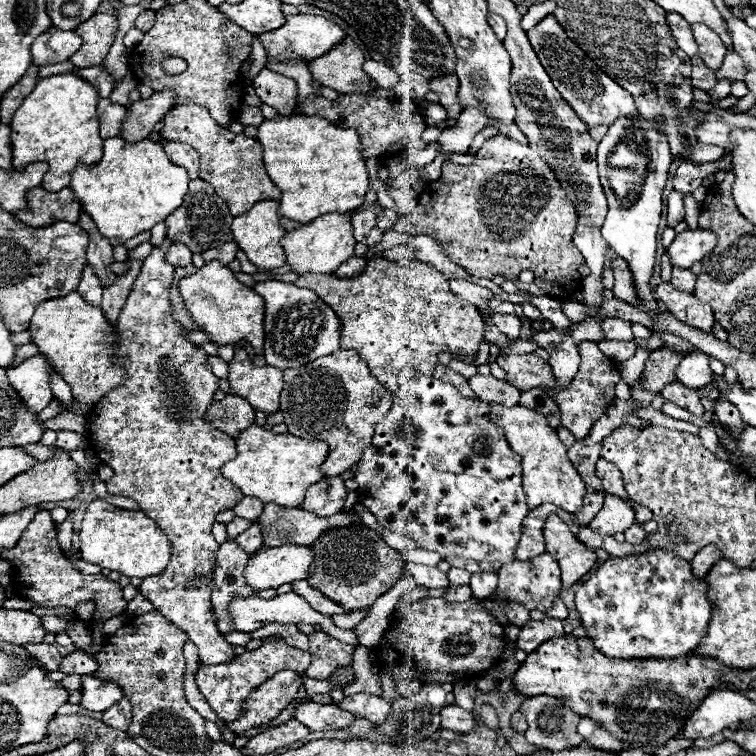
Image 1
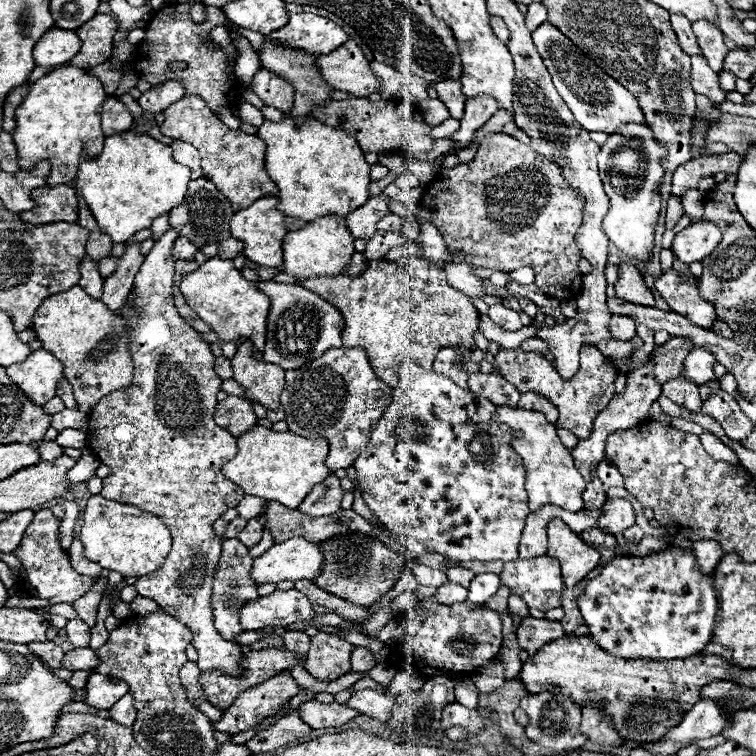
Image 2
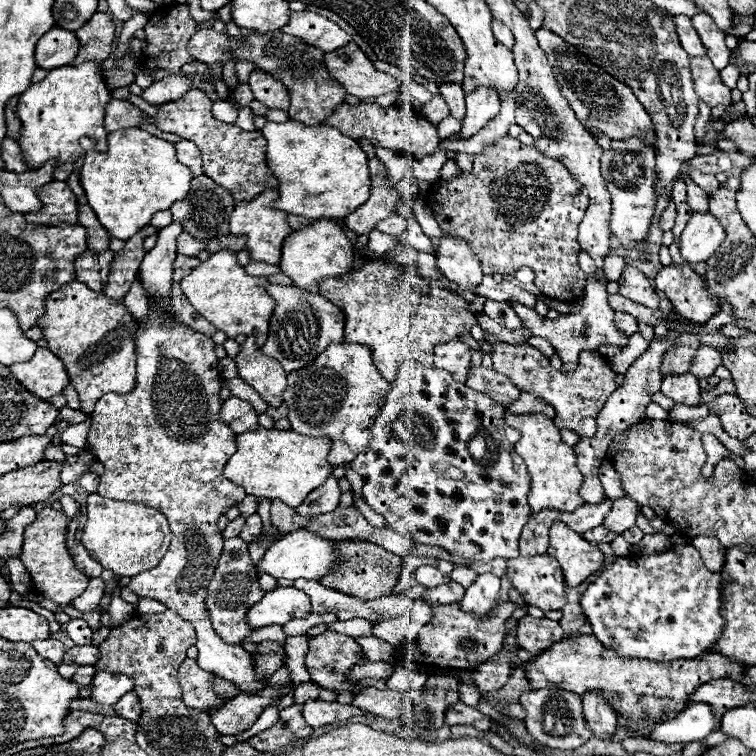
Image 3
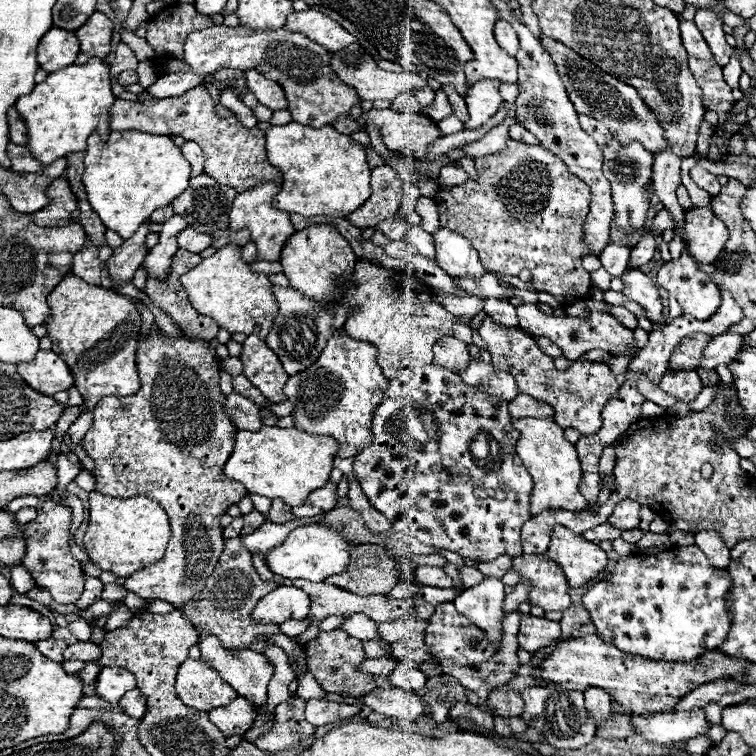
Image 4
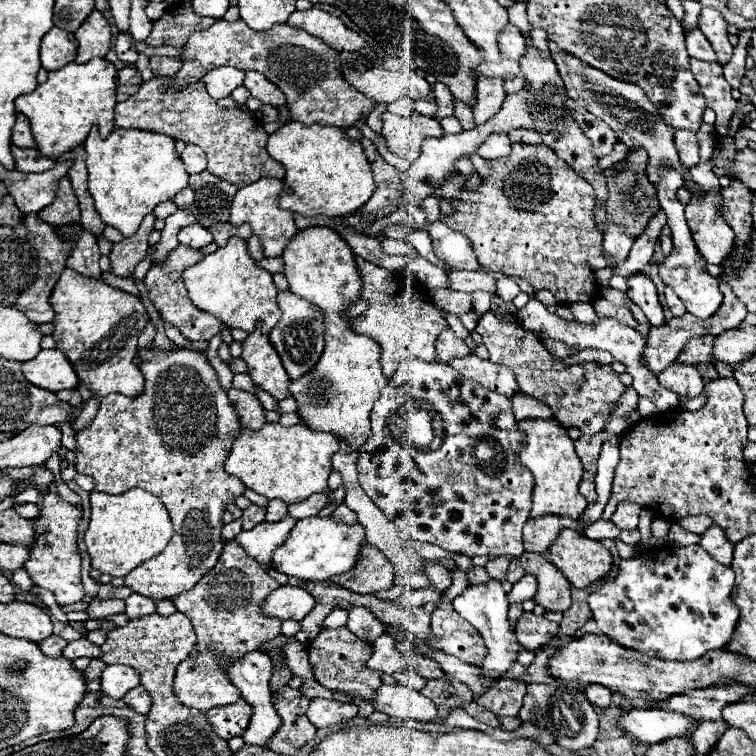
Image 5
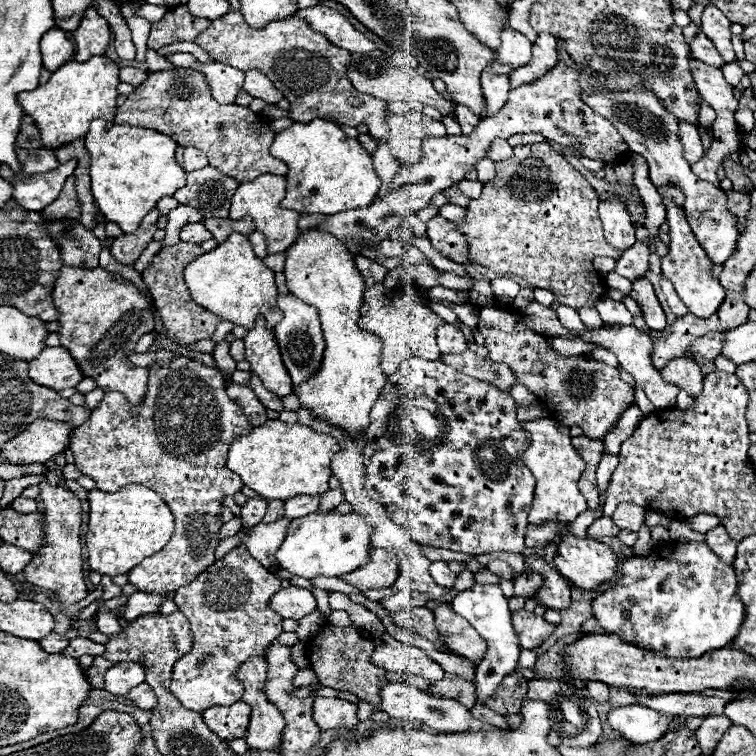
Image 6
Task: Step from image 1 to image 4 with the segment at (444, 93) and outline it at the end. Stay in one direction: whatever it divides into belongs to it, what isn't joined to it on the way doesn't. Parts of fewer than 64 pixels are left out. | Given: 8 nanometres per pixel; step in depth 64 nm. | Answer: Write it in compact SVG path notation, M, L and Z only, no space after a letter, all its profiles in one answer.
M444 86L444 92L448 94L448 100L450 100L450 104L452 104L452 114L454 114L456 118L460 118L462 122L468 122L468 110L466 110L464 98L462 98L452 86Z

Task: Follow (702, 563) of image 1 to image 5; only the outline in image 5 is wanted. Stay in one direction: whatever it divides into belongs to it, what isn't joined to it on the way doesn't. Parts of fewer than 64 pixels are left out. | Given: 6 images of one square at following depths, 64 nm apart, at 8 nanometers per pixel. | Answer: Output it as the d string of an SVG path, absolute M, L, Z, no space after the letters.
M710 526L702 536L700 536L700 546L704 550L708 550L708 554L712 554L720 564L730 566L732 562L732 554L734 554L734 544L730 544L726 540L726 534L722 528L718 526Z

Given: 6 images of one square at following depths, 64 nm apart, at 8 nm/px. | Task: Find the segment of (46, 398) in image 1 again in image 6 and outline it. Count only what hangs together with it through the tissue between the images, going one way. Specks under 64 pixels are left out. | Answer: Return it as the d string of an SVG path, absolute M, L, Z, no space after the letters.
M46 346L38 358L28 362L28 372L36 384L52 390L76 386L84 378L76 360L62 346Z

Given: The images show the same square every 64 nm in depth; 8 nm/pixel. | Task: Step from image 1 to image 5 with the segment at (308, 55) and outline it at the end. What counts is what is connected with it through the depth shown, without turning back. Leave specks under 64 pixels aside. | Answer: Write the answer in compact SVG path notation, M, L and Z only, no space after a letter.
M320 8L296 10L290 14L288 24L302 28L316 38L322 38L328 46L336 50L362 50L368 46L366 40L362 40L360 34L346 28L346 24L340 18Z

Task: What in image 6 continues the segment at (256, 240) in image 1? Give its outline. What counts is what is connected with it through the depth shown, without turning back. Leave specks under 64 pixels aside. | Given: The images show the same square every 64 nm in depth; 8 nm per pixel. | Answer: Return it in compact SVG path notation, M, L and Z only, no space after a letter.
M262 174L256 180L244 182L236 188L234 196L232 196L232 208L230 208L230 218L232 220L240 220L242 216L250 216L256 222L256 230L264 232L266 242L268 242L268 254L276 254L276 252L284 252L286 248L290 248L294 244L294 240L300 236L298 230L298 218L300 212L296 210L288 210L282 208L280 202L284 200L286 194L286 178L284 176L276 176L276 174Z

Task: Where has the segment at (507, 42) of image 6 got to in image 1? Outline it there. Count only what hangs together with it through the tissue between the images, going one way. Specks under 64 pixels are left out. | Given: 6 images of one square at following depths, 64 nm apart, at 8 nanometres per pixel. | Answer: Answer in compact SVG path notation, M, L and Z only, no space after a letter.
M488 14L488 24L492 26L492 30L496 32L496 36L500 38L500 40L504 40L506 38L506 22L504 22L504 18L502 16L498 16L498 14Z

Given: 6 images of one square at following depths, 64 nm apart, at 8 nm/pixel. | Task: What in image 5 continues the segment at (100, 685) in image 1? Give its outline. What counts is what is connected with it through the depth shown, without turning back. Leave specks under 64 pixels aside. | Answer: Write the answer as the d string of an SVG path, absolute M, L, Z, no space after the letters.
M110 664L102 672L102 692L110 698L124 698L124 694L136 686L140 686L140 676L132 666Z

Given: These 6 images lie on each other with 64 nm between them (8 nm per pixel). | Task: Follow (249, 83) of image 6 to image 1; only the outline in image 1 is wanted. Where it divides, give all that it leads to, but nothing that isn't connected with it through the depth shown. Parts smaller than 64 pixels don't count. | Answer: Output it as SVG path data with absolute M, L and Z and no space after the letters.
M262 70L254 80L252 86L260 100L272 106L280 116L290 116L296 108L296 82L292 78L280 76L272 70Z

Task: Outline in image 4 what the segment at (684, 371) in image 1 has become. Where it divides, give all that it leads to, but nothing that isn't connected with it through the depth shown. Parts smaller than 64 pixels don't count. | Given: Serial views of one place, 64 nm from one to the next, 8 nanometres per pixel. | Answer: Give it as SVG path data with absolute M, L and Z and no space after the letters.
M724 332L712 338L712 342L704 348L704 358L700 362L702 368L712 370L718 364L728 364L732 360L738 358L740 350L744 348L744 338L742 334L734 334L734 332Z

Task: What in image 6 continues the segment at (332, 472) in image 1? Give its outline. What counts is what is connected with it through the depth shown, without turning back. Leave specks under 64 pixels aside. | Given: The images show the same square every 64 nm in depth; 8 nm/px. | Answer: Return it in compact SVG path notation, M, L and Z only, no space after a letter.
M306 230L286 250L284 274L290 294L318 308L326 340L320 370L308 382L296 386L294 394L300 398L302 408L348 430L348 434L366 432L370 408L386 384L386 374L380 368L382 340L358 328L360 306L364 304L364 282L356 270L354 256L332 234Z

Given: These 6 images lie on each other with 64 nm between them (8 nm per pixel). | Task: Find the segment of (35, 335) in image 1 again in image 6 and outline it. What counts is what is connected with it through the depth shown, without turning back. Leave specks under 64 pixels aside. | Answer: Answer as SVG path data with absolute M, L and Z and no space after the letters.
M62 266L54 284L54 306L60 312L60 344L74 356L84 376L96 380L104 392L120 392L136 408L148 390L148 367L134 366L128 354L140 336L154 330L152 298L140 292L132 282L116 282L114 274L104 268L72 268Z

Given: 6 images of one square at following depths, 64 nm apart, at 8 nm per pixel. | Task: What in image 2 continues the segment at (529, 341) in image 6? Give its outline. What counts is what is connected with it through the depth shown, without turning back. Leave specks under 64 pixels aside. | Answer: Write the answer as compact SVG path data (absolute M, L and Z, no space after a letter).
M592 344L580 350L580 368L570 380L560 378L560 374L540 352L524 352L520 348L516 350L500 348L500 352L494 356L494 364L498 366L500 374L520 392L536 392L548 398L560 412L560 418L556 420L556 428L570 430L578 438L588 438L592 434L592 422L614 396L614 380L618 376L618 370L610 366L612 362L604 358Z

